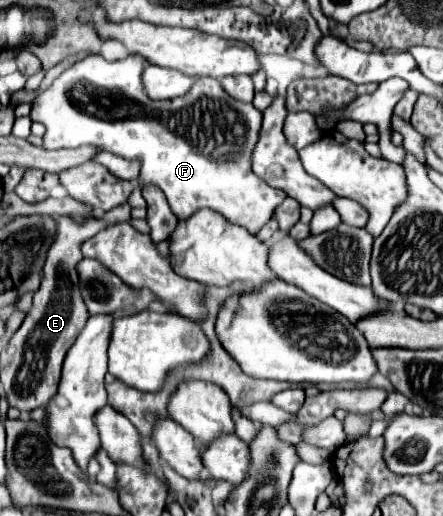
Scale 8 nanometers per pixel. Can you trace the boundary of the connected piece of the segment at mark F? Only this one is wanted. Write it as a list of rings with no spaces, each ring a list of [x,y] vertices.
[[[88,55],[86,59],[70,65],[32,103],[30,119],[46,127],[44,147],[64,149],[92,145],[98,151],[110,151],[122,159],[140,161],[138,183],[144,187],[152,185],[160,189],[178,221],[186,221],[200,209],[212,209],[226,221],[256,233],[264,223],[272,219],[276,205],[286,199],[286,193],[270,189],[270,185],[258,181],[250,169],[250,155],[256,145],[262,113],[256,111],[252,103],[232,101],[232,97],[220,89],[220,83],[212,81],[210,77],[196,79],[194,87],[182,99],[152,101],[144,91],[142,71],[144,57],[140,55],[128,55],[124,61],[106,61],[102,55]]]

